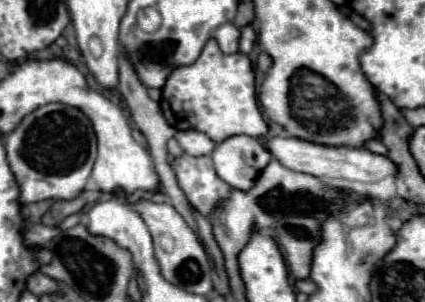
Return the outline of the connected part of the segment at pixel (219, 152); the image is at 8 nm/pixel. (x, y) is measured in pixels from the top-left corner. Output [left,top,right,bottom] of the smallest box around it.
[212,135,272,191]

